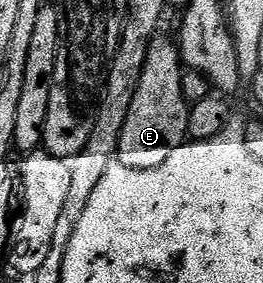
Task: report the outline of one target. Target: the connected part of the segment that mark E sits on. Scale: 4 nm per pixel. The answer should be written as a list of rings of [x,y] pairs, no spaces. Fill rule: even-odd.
[[[157,38],[150,43],[149,53],[145,59],[145,69],[141,72],[139,86],[135,90],[135,98],[131,102],[131,110],[127,114],[127,122],[123,122],[123,134],[119,138],[116,159],[123,166],[131,166],[135,170],[147,170],[167,162],[173,151],[180,144],[186,143],[189,135],[189,109],[191,107],[183,94],[181,77],[183,61],[176,43]]]

